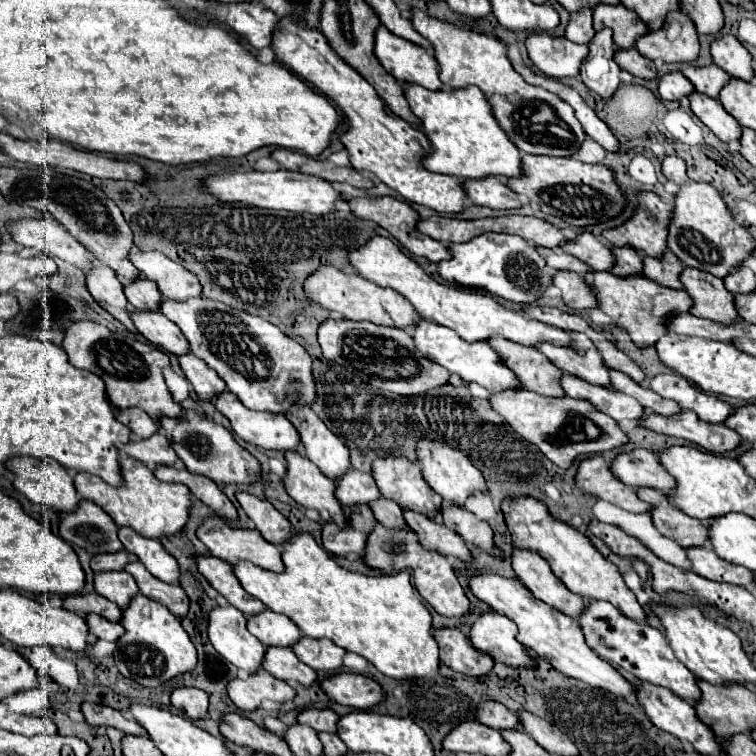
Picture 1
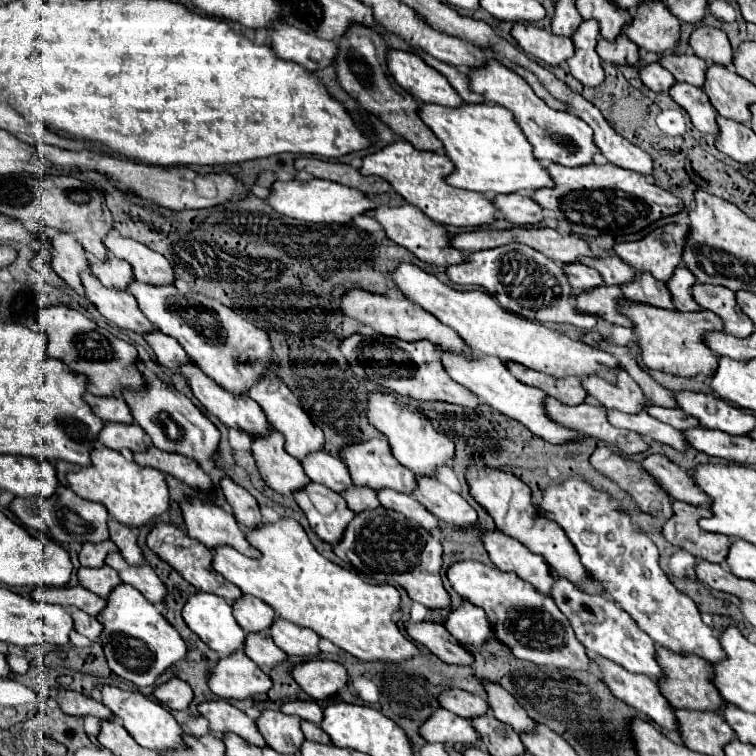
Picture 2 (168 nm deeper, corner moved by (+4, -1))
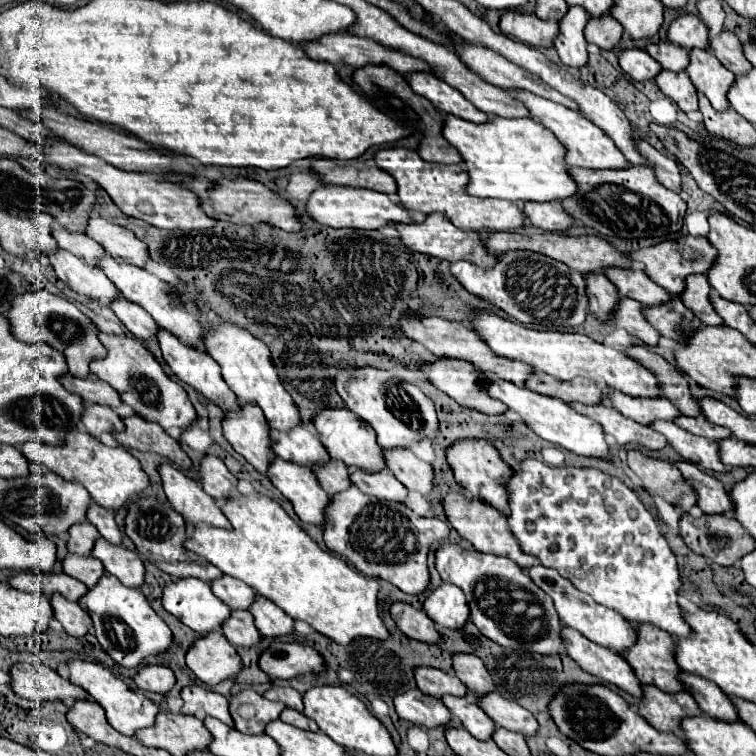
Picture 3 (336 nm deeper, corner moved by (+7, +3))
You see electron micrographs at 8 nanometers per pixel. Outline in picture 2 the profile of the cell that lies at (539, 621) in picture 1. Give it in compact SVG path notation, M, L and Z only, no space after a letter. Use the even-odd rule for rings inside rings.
M464 560L448 568L448 580L462 598L486 610L496 638L520 660L564 670L588 670L590 658L586 656L584 646L576 640L568 618L558 610L550 596L538 594L534 586L518 578L514 572L500 572L498 568L488 568L482 562Z

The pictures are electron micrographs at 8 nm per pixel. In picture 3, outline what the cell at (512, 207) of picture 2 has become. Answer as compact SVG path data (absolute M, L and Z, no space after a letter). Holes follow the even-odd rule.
M527 202L523 208L529 222L545 232L567 232L571 226L575 226L573 216L567 214L559 202Z

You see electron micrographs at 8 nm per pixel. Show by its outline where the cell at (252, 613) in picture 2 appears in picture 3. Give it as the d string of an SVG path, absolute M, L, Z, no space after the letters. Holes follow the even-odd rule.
M225 576L217 578L213 582L209 582L213 594L223 600L231 610L249 610L251 606L251 598L255 598L255 590L251 590L251 586L247 586L245 582L233 578L233 576Z

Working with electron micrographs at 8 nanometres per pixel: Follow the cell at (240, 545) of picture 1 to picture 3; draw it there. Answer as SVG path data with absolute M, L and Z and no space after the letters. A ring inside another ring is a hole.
M163 462L159 466L159 474L169 504L185 518L189 526L207 522L217 528L231 528L217 502L209 494L205 494L199 482L191 480L187 474L183 474L179 468L173 468L169 462Z

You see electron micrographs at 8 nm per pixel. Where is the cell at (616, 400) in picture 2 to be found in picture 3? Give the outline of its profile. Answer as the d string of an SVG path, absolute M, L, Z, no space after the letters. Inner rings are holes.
M617 390L611 394L613 406L627 418L649 426L655 420L669 420L681 416L681 412L667 398L627 398L627 394L619 394Z

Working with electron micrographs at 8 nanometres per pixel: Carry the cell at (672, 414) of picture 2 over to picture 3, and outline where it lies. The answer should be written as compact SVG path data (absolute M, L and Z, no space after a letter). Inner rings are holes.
M683 416L683 418L677 418L675 424L679 424L683 430L687 430L691 434L697 434L697 436L703 436L703 438L709 438L709 440L715 440L715 442L721 442L721 440L733 436L731 430L715 426L707 418L687 418L687 416Z

